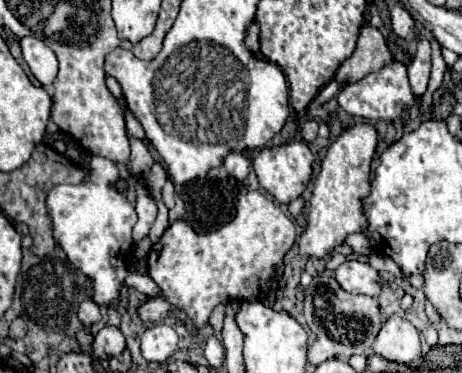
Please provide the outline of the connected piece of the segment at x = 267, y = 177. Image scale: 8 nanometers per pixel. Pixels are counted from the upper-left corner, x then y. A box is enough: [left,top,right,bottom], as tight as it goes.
[254,142,314,204]

